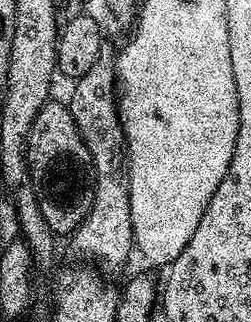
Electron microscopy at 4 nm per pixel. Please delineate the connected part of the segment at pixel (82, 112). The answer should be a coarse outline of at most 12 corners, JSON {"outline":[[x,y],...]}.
{"outline":[[105,44],[66,105],[92,157],[70,235],[104,270],[134,254],[128,152]]}

